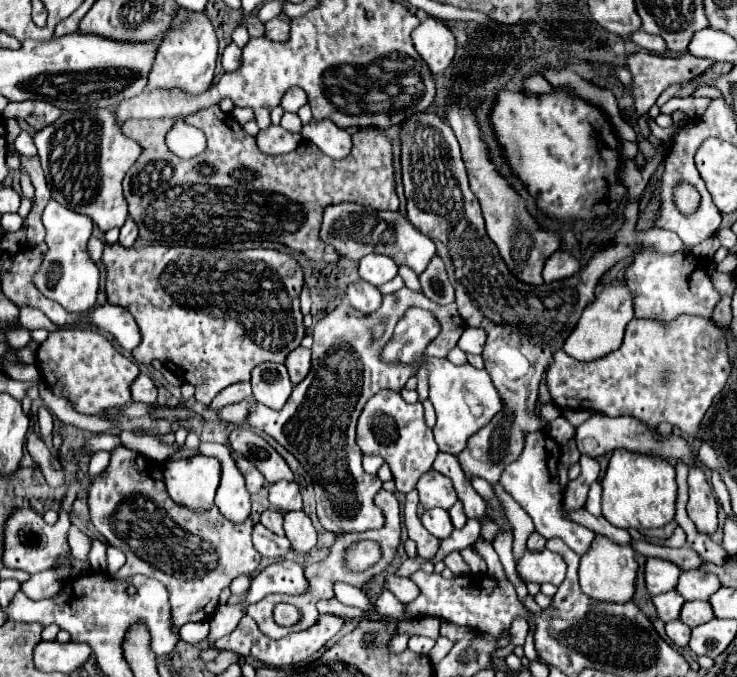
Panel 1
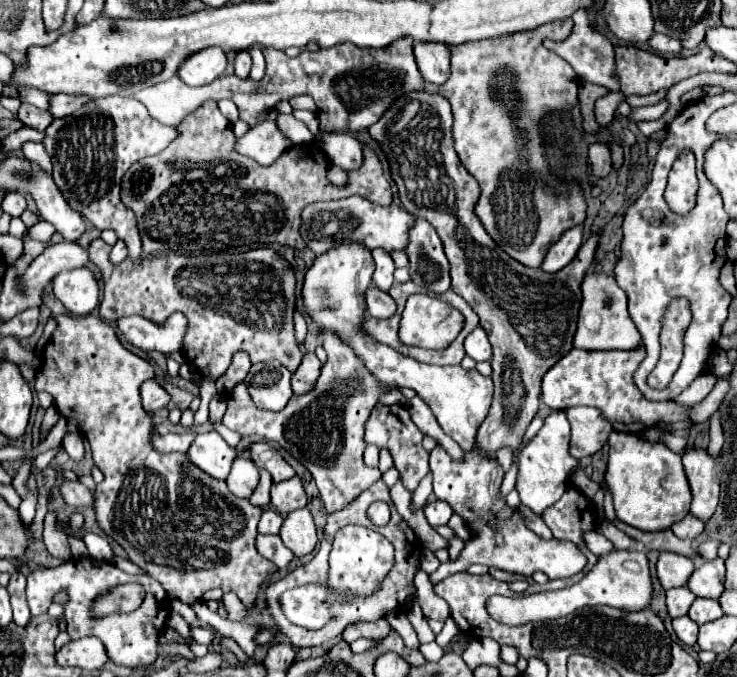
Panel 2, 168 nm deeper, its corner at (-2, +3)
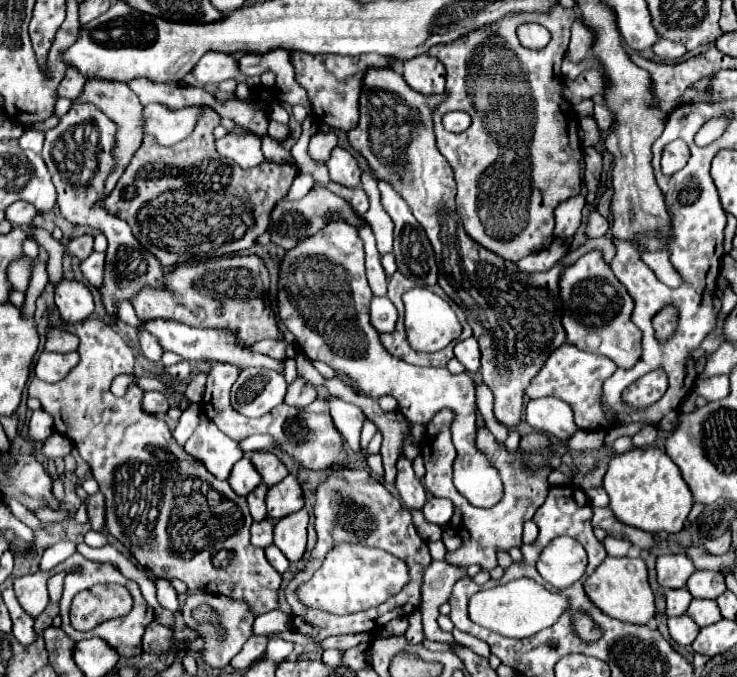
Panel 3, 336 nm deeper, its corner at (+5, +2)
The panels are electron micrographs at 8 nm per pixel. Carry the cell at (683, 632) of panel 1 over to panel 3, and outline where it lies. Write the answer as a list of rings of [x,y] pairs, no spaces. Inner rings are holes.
[[[679,616],[679,618],[669,618],[669,634],[671,638],[679,644],[679,646],[689,646],[697,634],[699,634],[699,626],[689,618],[689,616]]]

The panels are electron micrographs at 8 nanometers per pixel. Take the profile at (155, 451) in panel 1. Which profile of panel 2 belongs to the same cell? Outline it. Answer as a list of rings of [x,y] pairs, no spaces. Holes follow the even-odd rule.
[[[236,457],[236,461],[232,463],[232,471],[230,471],[228,479],[226,479],[226,485],[228,485],[232,495],[248,499],[252,495],[254,487],[258,485],[256,465],[246,457]]]

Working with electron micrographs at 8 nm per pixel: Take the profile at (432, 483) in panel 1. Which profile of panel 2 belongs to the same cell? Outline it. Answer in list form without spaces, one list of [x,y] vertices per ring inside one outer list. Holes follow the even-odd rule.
[[[436,447],[430,453],[430,471],[434,477],[436,499],[450,503],[450,507],[466,519],[466,523],[474,535],[466,541],[466,547],[462,549],[462,553],[456,561],[442,563],[430,575],[432,585],[440,583],[442,579],[446,579],[454,573],[466,571],[466,567],[472,563],[482,563],[488,567],[494,565],[498,569],[520,573],[524,577],[530,577],[532,573],[542,571],[550,579],[566,579],[584,569],[586,557],[574,543],[555,538],[540,539],[524,525],[518,509],[506,507],[506,501],[500,499],[500,495],[498,495],[498,487],[502,483],[504,473],[498,467],[496,459],[490,459],[490,457],[482,455],[480,451],[472,449],[466,453],[464,463],[456,463],[450,459],[450,455],[442,447]]]

